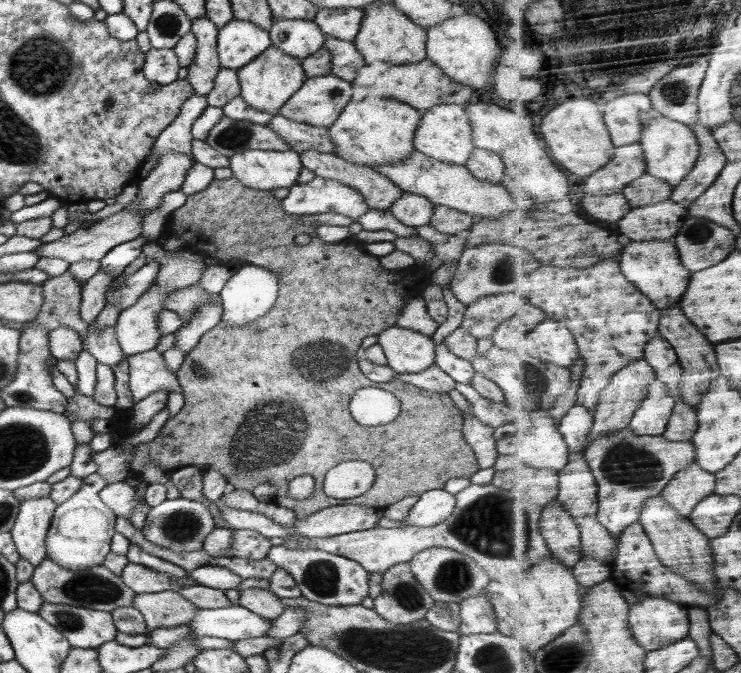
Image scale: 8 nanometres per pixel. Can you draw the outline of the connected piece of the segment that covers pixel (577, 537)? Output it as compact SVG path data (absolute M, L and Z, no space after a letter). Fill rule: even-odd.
M559 498L543 509L541 526L554 557L570 568L584 558L583 531Z

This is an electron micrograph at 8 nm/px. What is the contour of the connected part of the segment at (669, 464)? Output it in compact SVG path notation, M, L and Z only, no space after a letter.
M631 427L597 438L585 451L599 484L600 523L617 538L632 524L640 522L645 504L661 495L683 470L697 462L693 441L672 442L664 435L640 436Z

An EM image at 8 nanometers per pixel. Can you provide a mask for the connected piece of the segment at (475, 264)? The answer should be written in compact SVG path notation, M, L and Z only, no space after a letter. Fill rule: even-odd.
M484 243L465 249L458 261L456 273L450 282L450 290L454 297L464 305L474 304L484 296L496 296L514 292L516 285L514 280L524 278L528 274L536 272L543 266L538 258L529 249L518 249L508 244Z

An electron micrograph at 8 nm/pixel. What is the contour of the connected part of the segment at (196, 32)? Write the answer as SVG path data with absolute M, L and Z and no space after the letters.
M206 16L191 21L191 37L197 41L195 57L190 66L187 66L188 74L185 78L193 86L194 97L204 98L214 86L215 76L221 69L217 52L217 26Z

